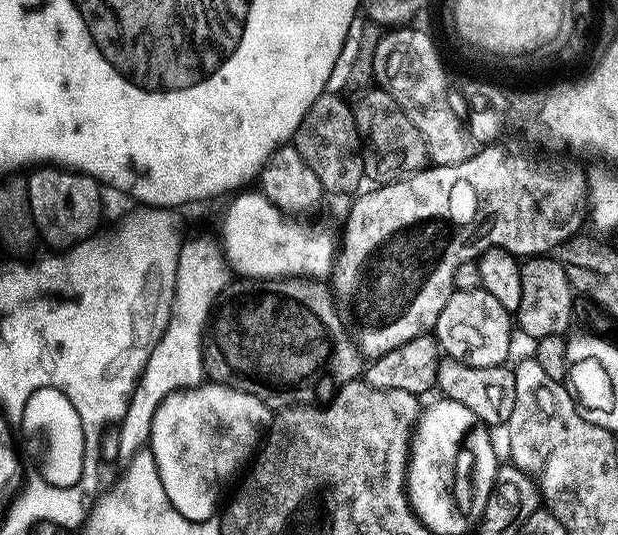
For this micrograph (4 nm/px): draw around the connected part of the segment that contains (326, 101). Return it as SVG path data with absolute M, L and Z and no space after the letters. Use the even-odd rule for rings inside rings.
M332 92L320 94L311 104L307 116L299 124L291 139L299 156L319 176L319 184L326 195L356 195L362 189L361 181L367 178L367 158L363 153L363 134L357 131L357 118L347 106ZM362 154L362 155L361 155Z

